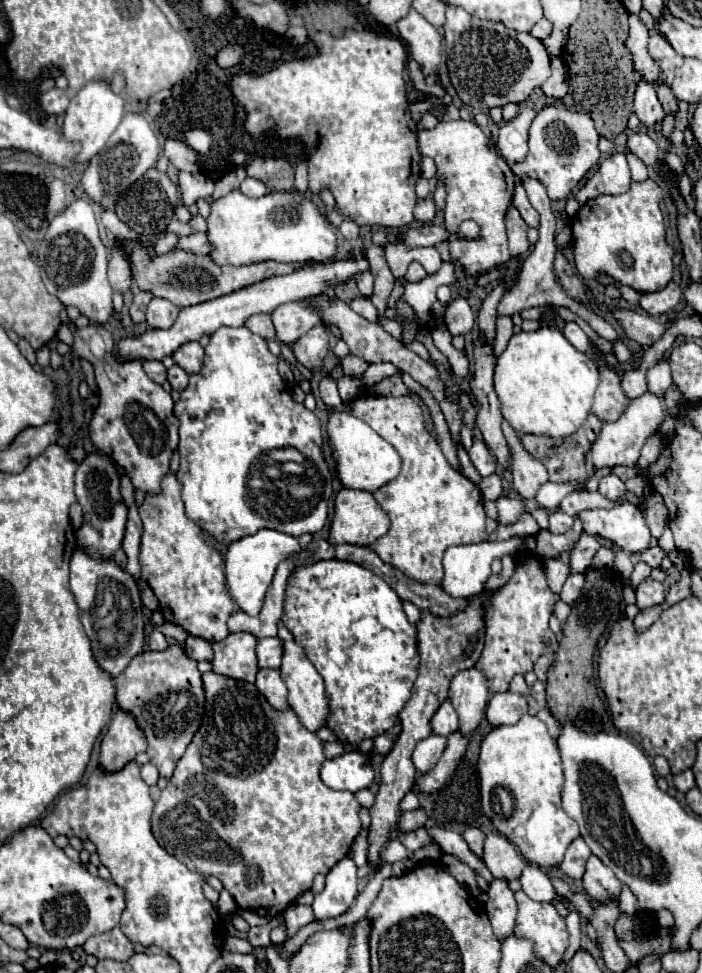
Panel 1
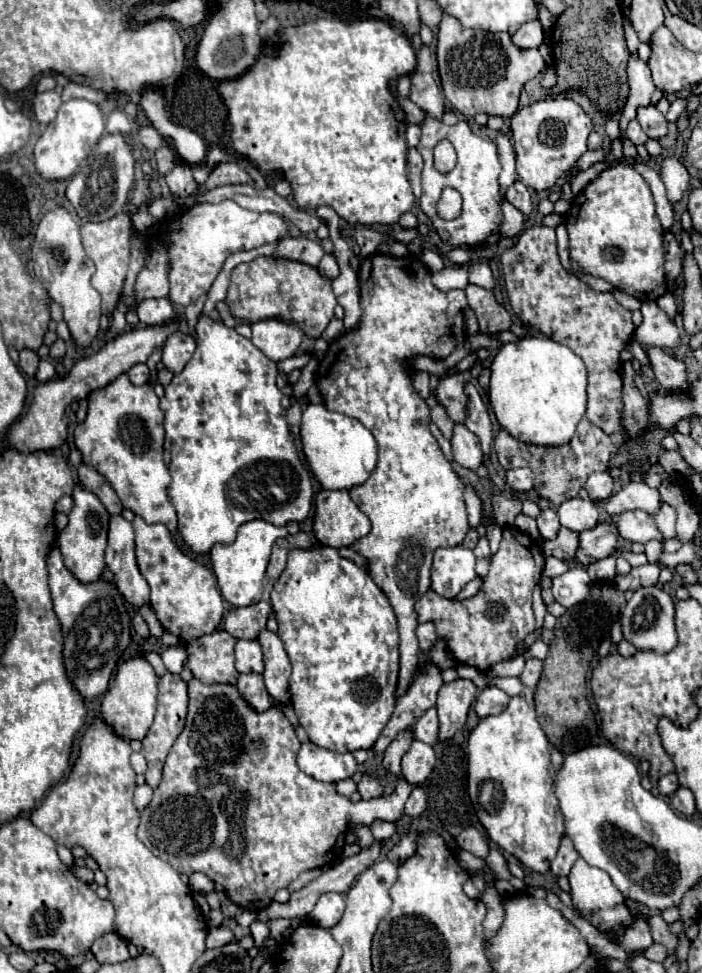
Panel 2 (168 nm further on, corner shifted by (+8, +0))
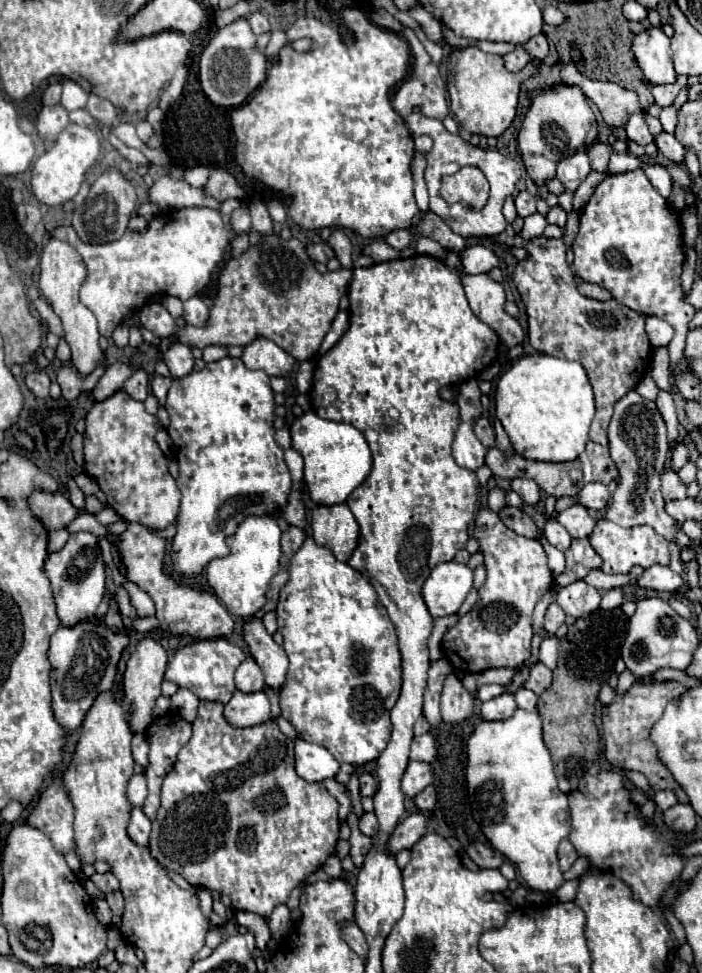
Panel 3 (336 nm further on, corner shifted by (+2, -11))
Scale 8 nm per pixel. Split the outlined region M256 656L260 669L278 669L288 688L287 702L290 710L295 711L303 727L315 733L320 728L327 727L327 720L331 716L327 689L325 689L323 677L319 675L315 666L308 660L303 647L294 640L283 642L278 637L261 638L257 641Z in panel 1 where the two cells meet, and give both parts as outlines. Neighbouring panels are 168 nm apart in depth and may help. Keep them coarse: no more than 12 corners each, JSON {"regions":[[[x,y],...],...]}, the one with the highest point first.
{"regions":[[[278,637],[257,641],[259,668],[280,668],[283,641]],[[294,640],[278,672],[290,710],[310,732],[331,716],[323,677]]]}

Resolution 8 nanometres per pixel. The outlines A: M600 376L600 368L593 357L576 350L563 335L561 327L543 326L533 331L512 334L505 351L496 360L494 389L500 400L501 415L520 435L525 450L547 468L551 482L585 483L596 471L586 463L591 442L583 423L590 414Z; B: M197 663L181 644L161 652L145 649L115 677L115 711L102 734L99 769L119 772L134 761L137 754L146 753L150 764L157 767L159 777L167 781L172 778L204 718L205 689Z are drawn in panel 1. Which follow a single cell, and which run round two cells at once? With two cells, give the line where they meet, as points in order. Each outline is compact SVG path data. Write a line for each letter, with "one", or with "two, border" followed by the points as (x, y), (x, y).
A: two, border (582, 425), (571, 433), (560, 437), (533, 433), (520, 435)
B: two, border (115, 710), (126, 711), (134, 719), (144, 735), (146, 752)

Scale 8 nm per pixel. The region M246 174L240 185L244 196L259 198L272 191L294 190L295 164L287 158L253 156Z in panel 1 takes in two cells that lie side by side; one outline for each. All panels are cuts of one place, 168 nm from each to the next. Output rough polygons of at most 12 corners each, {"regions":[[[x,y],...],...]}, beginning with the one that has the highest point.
{"regions":[[[253,156],[246,174],[272,191],[294,190],[295,164]],[[247,176],[240,185],[244,196],[259,198],[272,192],[261,180]]]}

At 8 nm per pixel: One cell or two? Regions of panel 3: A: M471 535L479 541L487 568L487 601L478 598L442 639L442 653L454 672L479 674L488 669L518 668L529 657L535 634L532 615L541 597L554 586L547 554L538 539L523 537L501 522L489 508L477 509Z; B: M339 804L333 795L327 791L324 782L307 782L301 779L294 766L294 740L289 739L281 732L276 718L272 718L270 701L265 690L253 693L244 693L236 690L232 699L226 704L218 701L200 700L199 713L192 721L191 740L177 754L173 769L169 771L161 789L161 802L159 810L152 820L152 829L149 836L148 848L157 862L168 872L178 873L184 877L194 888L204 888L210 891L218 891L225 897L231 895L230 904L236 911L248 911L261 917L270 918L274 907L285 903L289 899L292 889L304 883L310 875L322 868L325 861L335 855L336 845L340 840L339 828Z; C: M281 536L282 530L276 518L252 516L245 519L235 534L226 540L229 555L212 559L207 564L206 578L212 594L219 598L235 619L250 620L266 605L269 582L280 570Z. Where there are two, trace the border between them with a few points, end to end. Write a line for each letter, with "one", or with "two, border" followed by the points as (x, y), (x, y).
A: one
B: two, border (224, 704), (223, 715), (234, 726), (250, 727), (263, 722), (269, 717), (271, 718)
C: one

